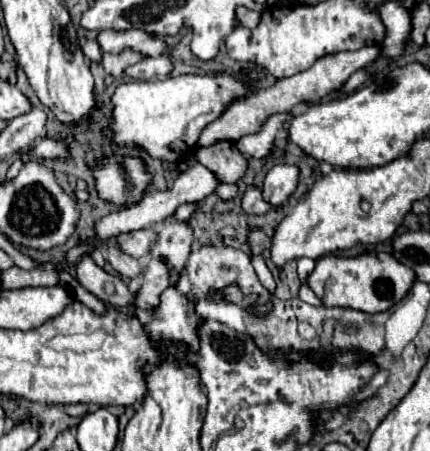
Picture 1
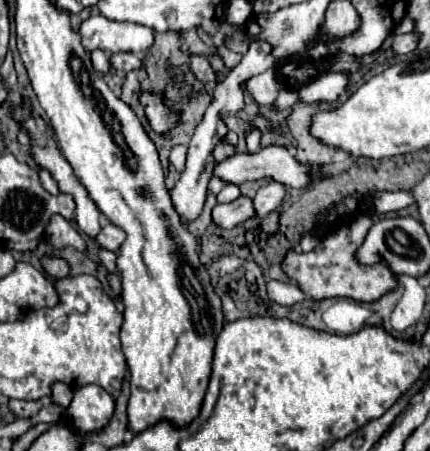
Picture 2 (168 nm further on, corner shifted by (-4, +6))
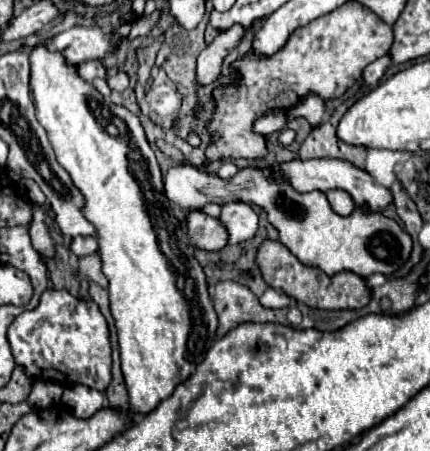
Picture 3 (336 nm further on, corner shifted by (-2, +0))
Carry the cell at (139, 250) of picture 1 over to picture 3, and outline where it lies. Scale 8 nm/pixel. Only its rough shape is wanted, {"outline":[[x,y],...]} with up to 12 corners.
{"outline":[[76,236],[68,244],[78,258],[94,254],[98,244],[90,238]]}

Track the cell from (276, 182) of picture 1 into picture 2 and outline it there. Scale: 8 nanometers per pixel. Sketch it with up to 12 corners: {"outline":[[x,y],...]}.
{"outline":[[268,180],[254,196],[256,216],[264,218],[284,200],[286,186]]}

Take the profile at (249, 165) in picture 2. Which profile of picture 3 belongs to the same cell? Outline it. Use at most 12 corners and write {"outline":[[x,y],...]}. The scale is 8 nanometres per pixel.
{"outline":[[338,158],[290,160],[272,166],[298,192],[342,188],[378,212],[388,188]]}

